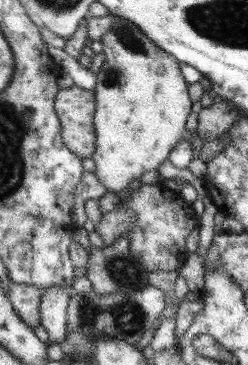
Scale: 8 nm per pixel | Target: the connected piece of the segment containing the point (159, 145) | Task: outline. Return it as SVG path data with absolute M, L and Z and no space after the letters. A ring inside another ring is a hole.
M119 16L114 17L113 24L100 40L100 51L104 53L105 59L95 74L94 126L97 141L91 160L94 162L93 174L98 183L106 191L120 196L132 181L140 179L146 171L156 171L158 166L168 159L172 148L181 142L184 136L184 122L190 114L192 104L176 60L166 51L160 50L135 23Z

